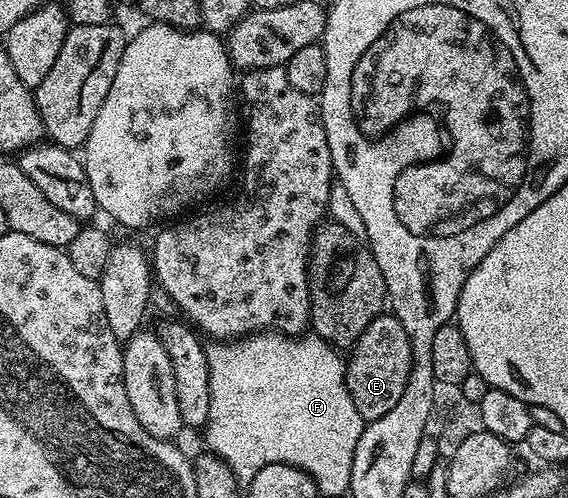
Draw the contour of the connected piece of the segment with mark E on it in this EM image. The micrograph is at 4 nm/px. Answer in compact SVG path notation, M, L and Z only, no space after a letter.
M390 311L379 313L376 319L372 319L372 323L368 323L368 327L364 327L364 335L356 339L353 349L349 350L345 366L348 395L352 395L352 403L356 403L356 411L360 411L363 422L369 423L380 419L380 415L388 415L393 405L400 403L400 394L412 371L412 347L408 335L404 335L404 327L400 327L400 319L396 319Z

